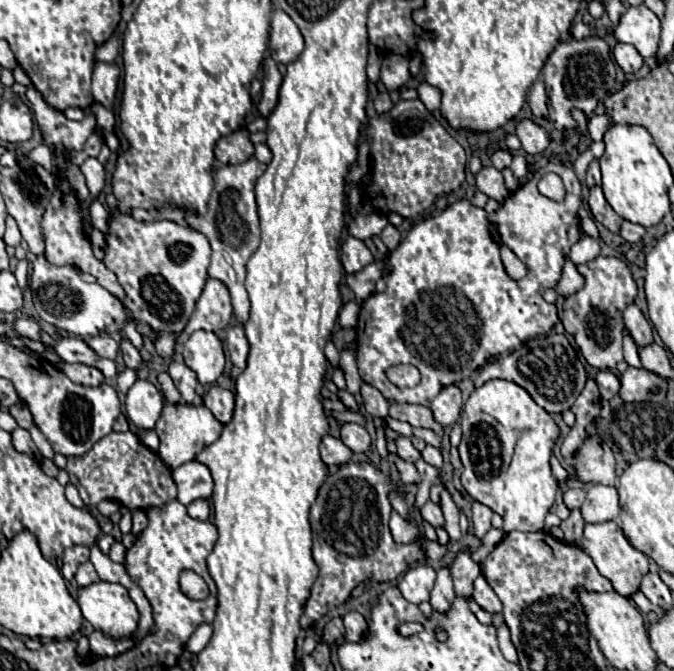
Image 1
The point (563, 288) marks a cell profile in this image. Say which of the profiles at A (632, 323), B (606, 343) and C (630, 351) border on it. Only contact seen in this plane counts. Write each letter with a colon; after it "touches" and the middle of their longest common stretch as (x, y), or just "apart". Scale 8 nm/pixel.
A: apart
B: touches (580, 288)
C: apart

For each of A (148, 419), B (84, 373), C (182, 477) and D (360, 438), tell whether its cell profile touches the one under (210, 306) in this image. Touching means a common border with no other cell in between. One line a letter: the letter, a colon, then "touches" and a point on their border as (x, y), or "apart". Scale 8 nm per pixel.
A: apart
B: apart
C: apart
D: apart

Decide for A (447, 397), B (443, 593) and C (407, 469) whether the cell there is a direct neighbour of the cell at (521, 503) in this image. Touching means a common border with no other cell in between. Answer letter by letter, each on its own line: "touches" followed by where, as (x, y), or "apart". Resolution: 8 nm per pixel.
A: touches (460, 414)
B: apart
C: apart

